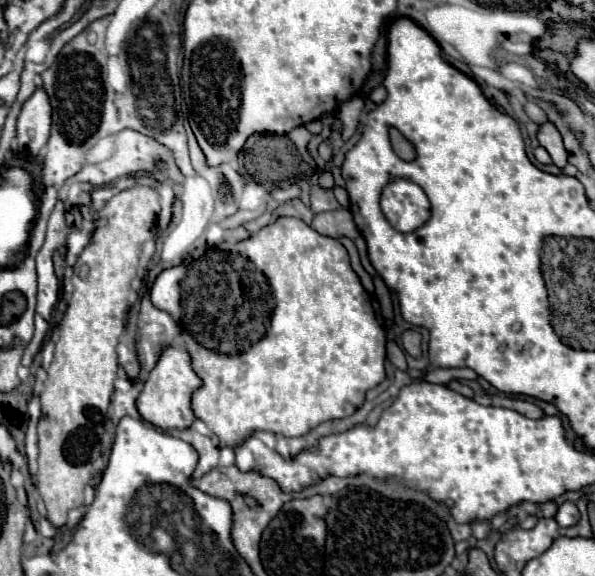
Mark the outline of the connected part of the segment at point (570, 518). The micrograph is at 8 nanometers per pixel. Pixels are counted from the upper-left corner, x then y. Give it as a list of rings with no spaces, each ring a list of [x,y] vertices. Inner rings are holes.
[[[565,501],[563,505],[559,505],[557,509],[557,515],[555,515],[555,521],[561,525],[561,527],[571,527],[579,521],[579,511],[575,507],[575,503],[571,501]]]

